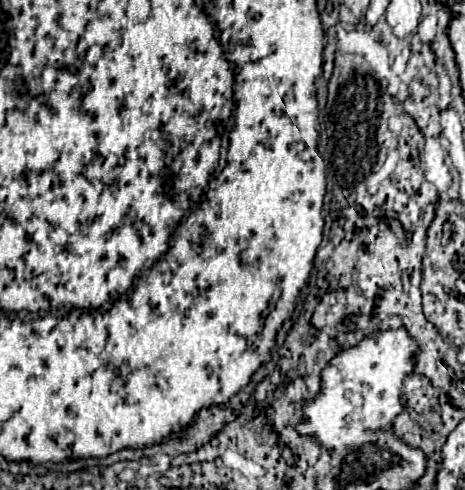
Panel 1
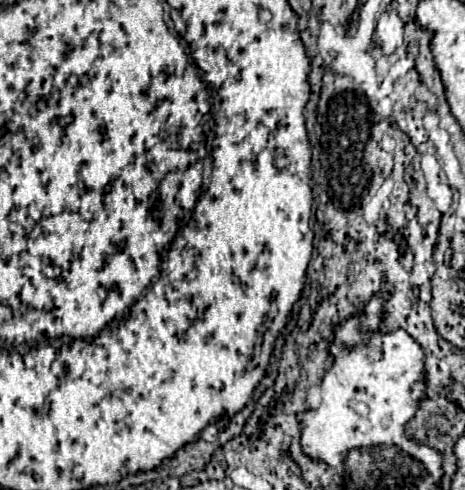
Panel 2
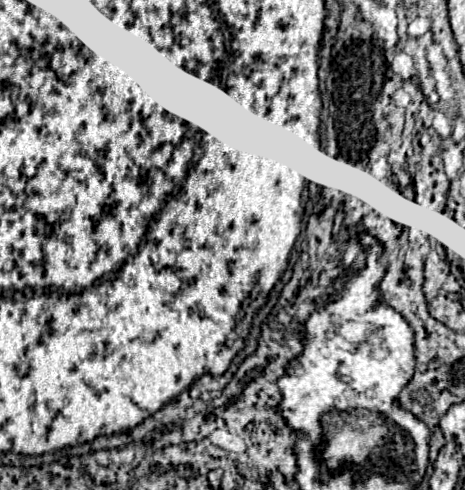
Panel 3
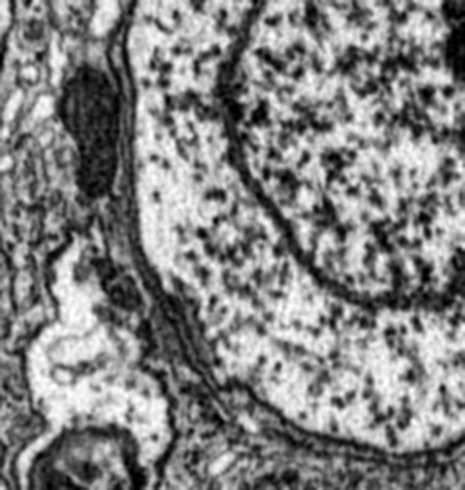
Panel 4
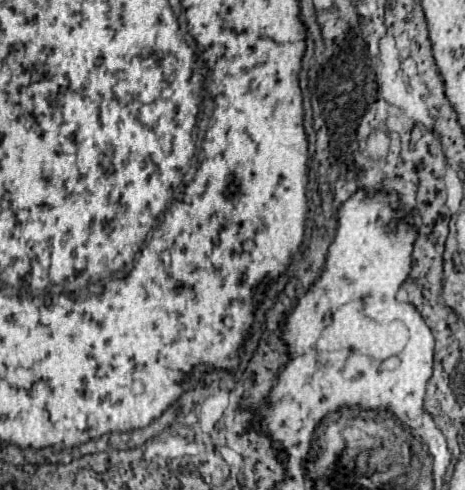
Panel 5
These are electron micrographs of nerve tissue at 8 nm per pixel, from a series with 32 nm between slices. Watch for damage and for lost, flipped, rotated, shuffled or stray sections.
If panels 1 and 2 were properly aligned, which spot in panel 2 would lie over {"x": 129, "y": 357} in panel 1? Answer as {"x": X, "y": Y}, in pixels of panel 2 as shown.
{"x": 131, "y": 384}

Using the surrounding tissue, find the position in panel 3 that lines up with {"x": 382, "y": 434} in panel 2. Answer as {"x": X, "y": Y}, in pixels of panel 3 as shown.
{"x": 366, "y": 403}

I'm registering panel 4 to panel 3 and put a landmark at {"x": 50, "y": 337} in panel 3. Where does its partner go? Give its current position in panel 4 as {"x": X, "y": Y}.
{"x": 390, "y": 347}

